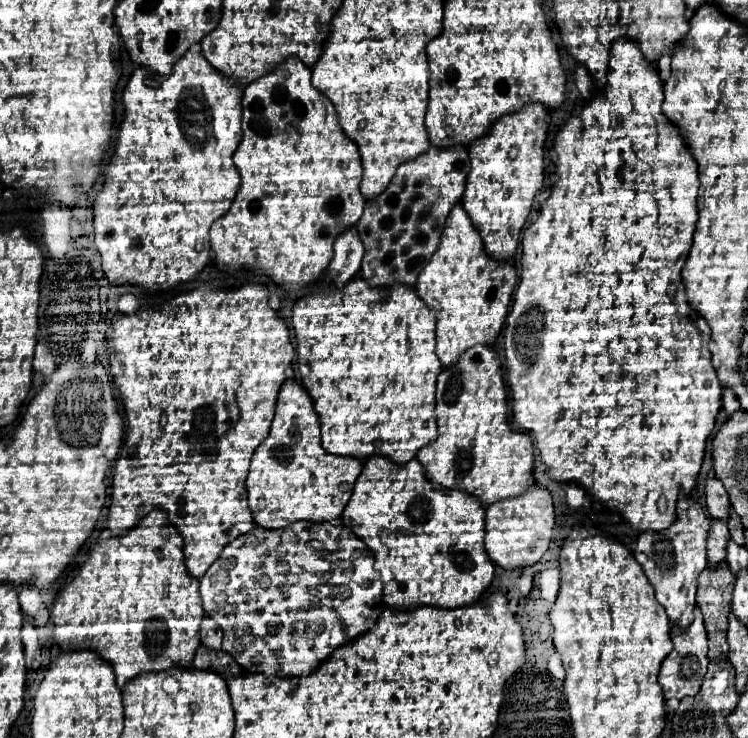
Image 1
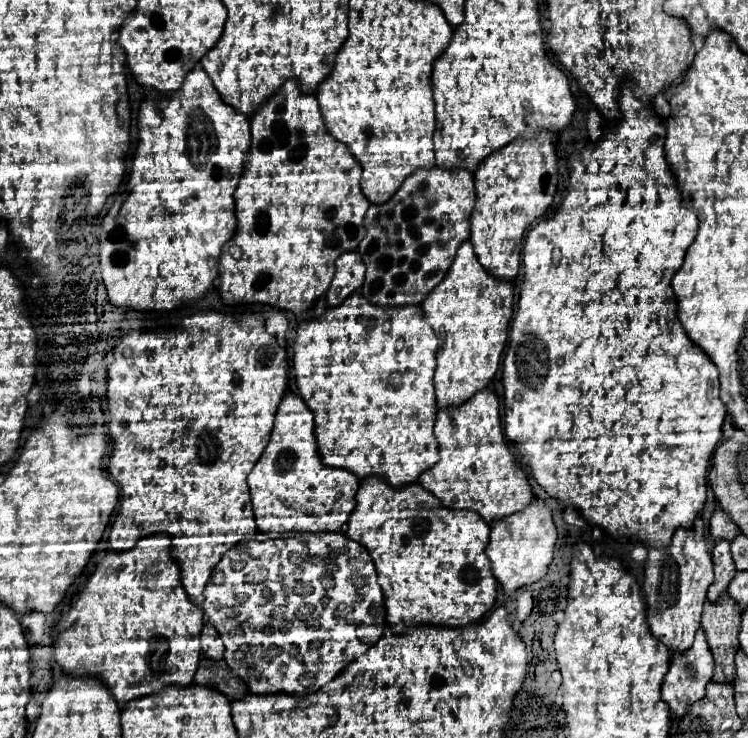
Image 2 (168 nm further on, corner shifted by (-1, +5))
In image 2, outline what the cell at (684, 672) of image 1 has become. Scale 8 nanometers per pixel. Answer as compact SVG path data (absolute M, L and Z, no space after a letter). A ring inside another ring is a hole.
M699 629L691 649L685 651L685 653L675 653L671 657L671 667L669 667L669 673L665 677L665 685L663 685L663 691L661 691L663 701L671 707L671 711L677 717L685 717L687 709L691 709L691 705L695 701L705 697L705 687L711 681L711 677L713 677L713 655L711 655L711 651L707 647L703 629Z

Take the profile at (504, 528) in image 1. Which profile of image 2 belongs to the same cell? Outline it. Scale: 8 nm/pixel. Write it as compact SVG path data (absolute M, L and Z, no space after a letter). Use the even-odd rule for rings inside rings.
M533 499L521 513L509 515L491 525L491 537L485 555L489 557L491 571L507 597L545 577L547 567L553 561L555 543L557 531L553 525L553 517L541 499Z

